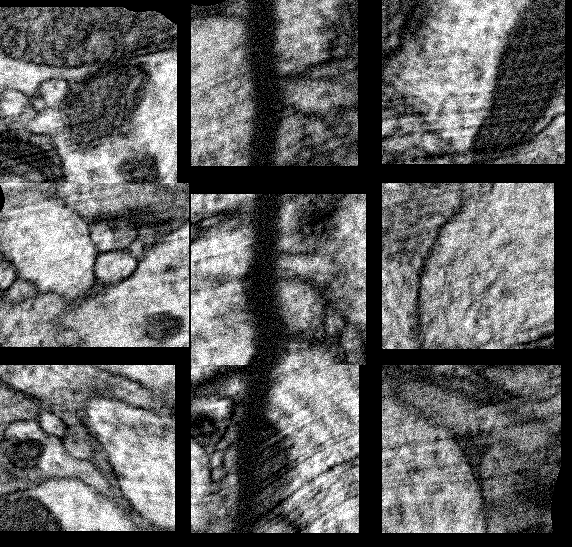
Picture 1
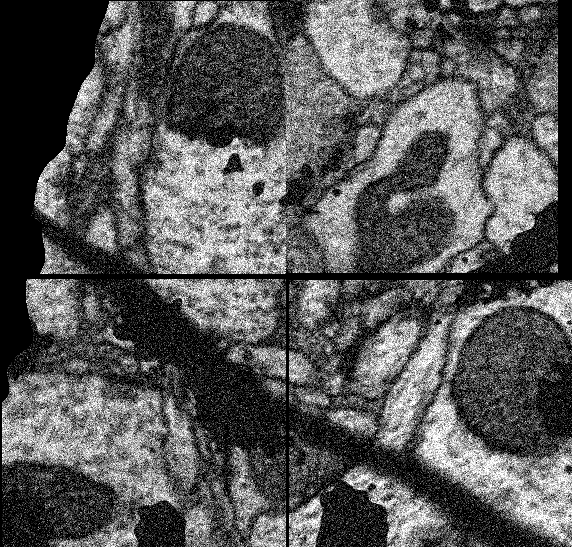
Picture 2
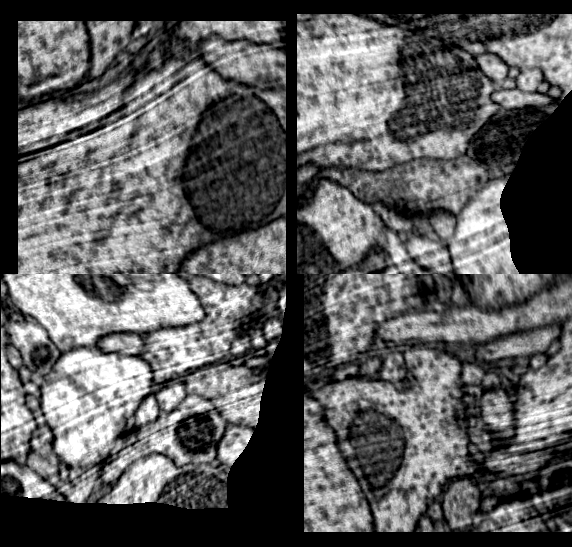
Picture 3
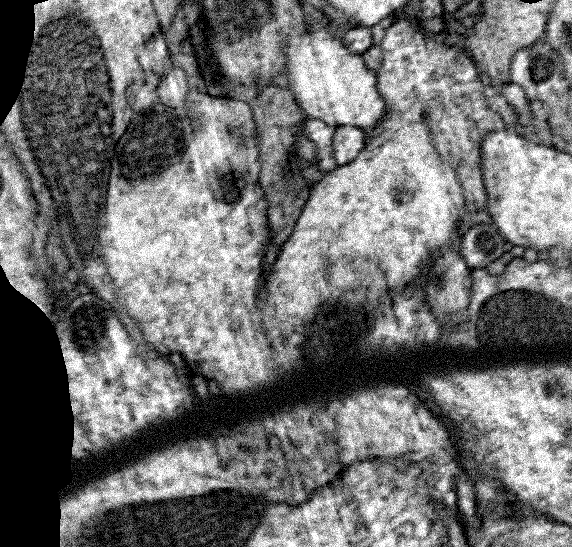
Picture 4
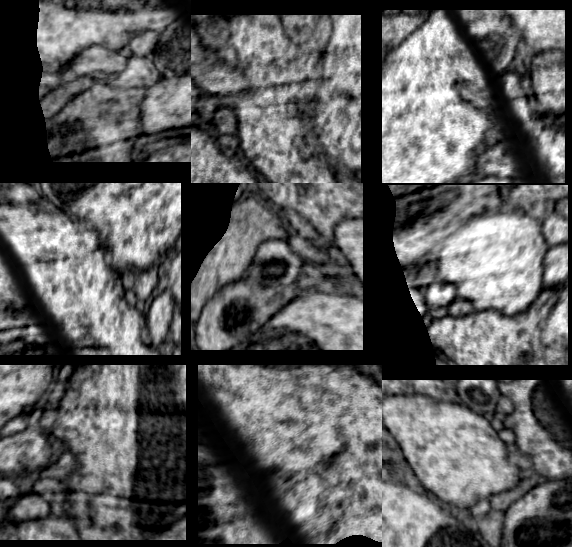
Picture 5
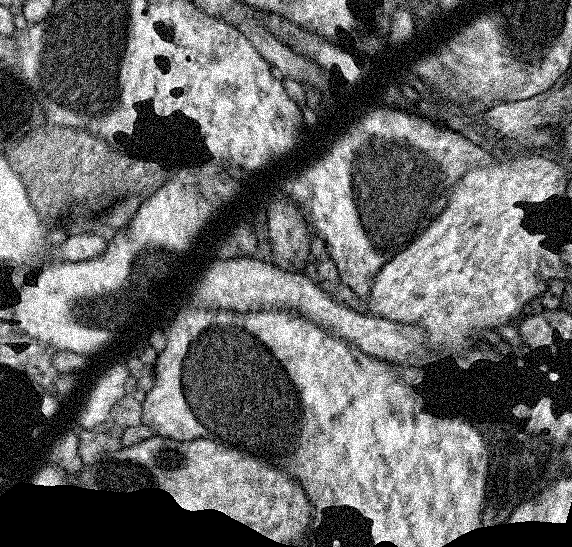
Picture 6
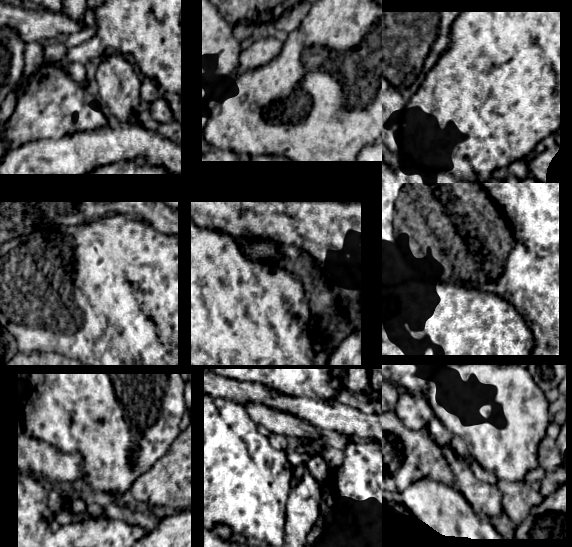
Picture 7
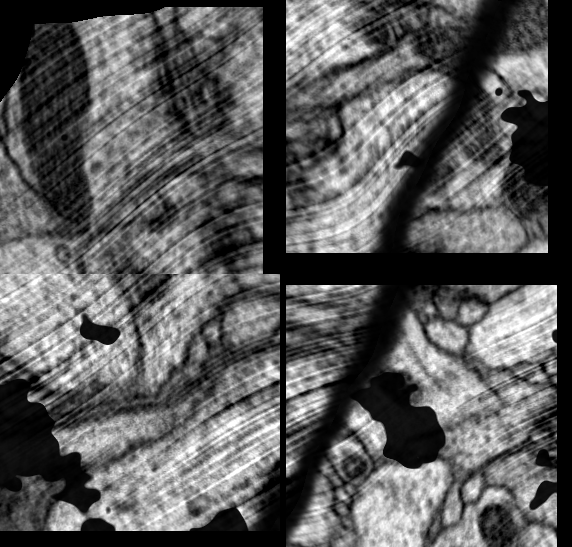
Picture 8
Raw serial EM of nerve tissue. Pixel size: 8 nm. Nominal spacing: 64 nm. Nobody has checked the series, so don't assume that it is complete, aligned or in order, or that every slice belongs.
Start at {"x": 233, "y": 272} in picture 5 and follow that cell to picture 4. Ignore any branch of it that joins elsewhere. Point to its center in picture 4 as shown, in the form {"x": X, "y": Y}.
{"x": 507, "y": 21}

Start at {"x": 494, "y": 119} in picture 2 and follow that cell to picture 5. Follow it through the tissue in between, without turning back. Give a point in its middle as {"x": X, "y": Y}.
{"x": 437, "y": 389}

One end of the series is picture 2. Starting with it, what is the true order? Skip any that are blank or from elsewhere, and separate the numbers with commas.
2, 6, 7, 3, 8, 1, 4, 5

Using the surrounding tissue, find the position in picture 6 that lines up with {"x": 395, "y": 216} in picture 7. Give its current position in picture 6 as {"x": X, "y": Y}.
{"x": 183, "y": 372}

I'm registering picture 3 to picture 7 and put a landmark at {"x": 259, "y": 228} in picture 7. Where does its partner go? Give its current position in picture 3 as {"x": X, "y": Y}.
{"x": 34, "y": 138}

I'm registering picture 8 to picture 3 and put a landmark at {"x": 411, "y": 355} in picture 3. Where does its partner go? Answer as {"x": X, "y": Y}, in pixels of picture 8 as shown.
{"x": 164, "y": 185}

